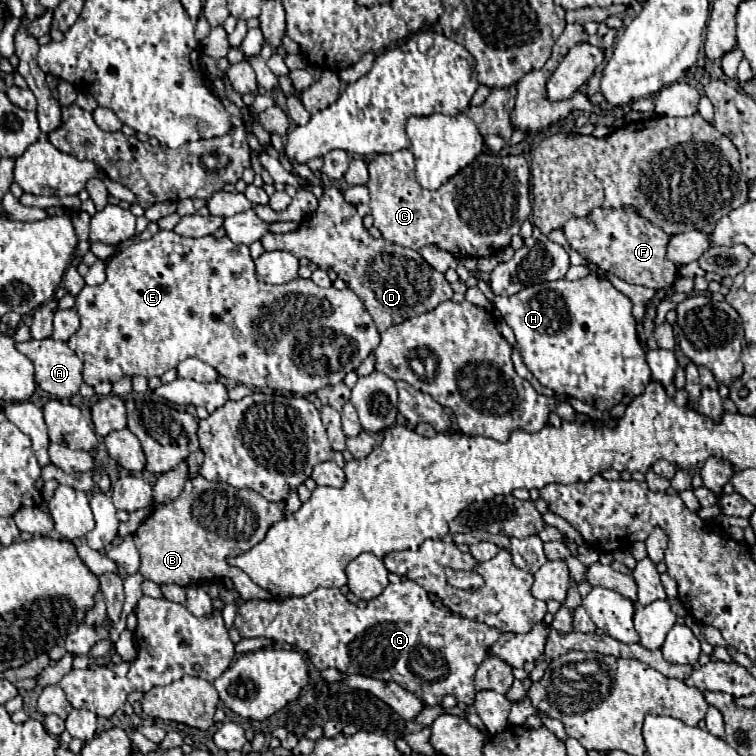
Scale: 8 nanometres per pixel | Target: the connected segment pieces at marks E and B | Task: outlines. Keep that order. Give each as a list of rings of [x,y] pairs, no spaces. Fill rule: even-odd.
[[[160,230],[158,234],[154,234],[148,240],[140,240],[136,244],[124,246],[122,252],[118,252],[116,256],[112,256],[112,260],[108,262],[108,266],[106,266],[106,280],[102,284],[98,284],[98,286],[84,286],[82,288],[82,292],[76,296],[74,310],[80,316],[80,328],[76,330],[74,336],[70,336],[68,346],[84,362],[82,376],[84,376],[86,384],[94,384],[94,378],[98,382],[108,380],[108,382],[114,384],[114,382],[118,382],[126,374],[128,376],[142,374],[146,378],[162,376],[166,370],[176,368],[178,362],[182,362],[184,358],[196,356],[202,362],[206,362],[208,366],[212,366],[222,378],[230,378],[230,380],[246,384],[250,388],[252,386],[260,388],[260,390],[264,390],[264,388],[272,388],[272,390],[276,388],[278,390],[280,388],[280,390],[286,390],[286,392],[294,392],[294,394],[306,396],[306,394],[318,392],[326,384],[342,382],[344,374],[356,370],[360,366],[360,362],[380,344],[380,334],[376,330],[376,324],[374,324],[372,316],[366,312],[364,304],[360,302],[360,298],[352,290],[348,290],[348,288],[336,290],[334,286],[320,288],[312,280],[304,280],[304,278],[296,278],[296,280],[290,280],[290,282],[280,284],[280,286],[258,282],[256,274],[254,274],[254,260],[250,256],[248,246],[234,244],[228,236],[224,236],[224,238],[214,238],[214,236],[182,238],[176,232],[172,232],[172,230]]]
[[[190,478],[182,494],[160,508],[156,508],[134,532],[134,542],[140,552],[140,574],[156,584],[178,584],[190,586],[204,580],[220,582],[220,578],[230,578],[240,600],[272,596],[256,586],[240,568],[228,566],[226,558],[242,554],[256,546],[268,526],[286,518],[284,502],[268,502],[254,490],[236,490],[226,482],[208,482],[206,478]]]

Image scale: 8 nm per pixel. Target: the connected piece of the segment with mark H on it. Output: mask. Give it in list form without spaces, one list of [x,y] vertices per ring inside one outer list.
[[[588,274],[574,282],[542,282],[526,286],[514,296],[494,296],[480,275],[477,276],[477,286],[487,298],[490,298],[490,302],[494,302],[506,324],[514,330],[518,342],[516,348],[522,356],[522,362],[538,378],[542,386],[566,394],[568,398],[592,404],[596,406],[596,410],[604,412],[616,404],[628,406],[636,396],[644,392],[646,384],[650,382],[650,368],[646,364],[644,350],[638,342],[636,318],[632,316],[632,300],[618,292],[606,278]]]

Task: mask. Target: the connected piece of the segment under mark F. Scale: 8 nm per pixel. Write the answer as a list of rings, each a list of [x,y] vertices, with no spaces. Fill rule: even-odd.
[[[596,208],[592,214],[588,214],[588,218],[568,220],[568,224],[564,226],[564,234],[570,246],[582,254],[582,258],[596,262],[602,270],[616,274],[628,284],[640,284],[660,290],[676,280],[678,268],[666,258],[666,246],[670,236],[662,230],[656,230],[656,226],[640,218],[632,208]]]

